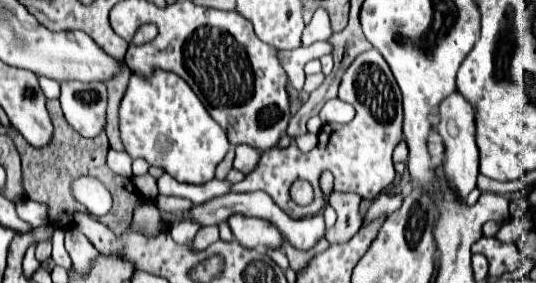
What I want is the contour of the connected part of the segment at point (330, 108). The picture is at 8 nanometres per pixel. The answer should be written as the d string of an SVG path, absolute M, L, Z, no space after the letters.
M339 98L329 100L319 112L319 118L323 122L339 122L339 124L351 122L353 116L355 116L355 108L351 104L347 104L347 102L339 100Z

